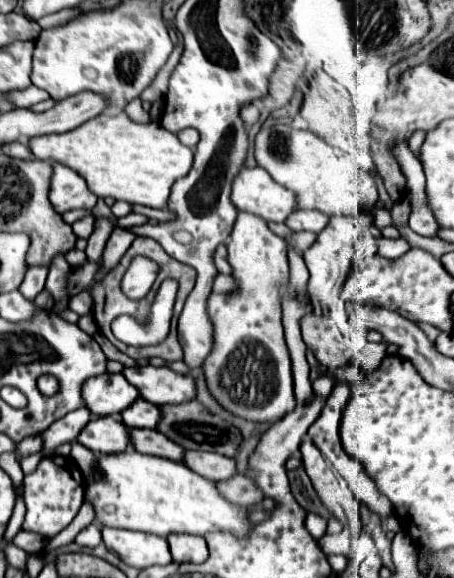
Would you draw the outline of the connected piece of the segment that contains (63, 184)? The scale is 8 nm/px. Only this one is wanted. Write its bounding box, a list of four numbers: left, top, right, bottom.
[49,163,97,213]

